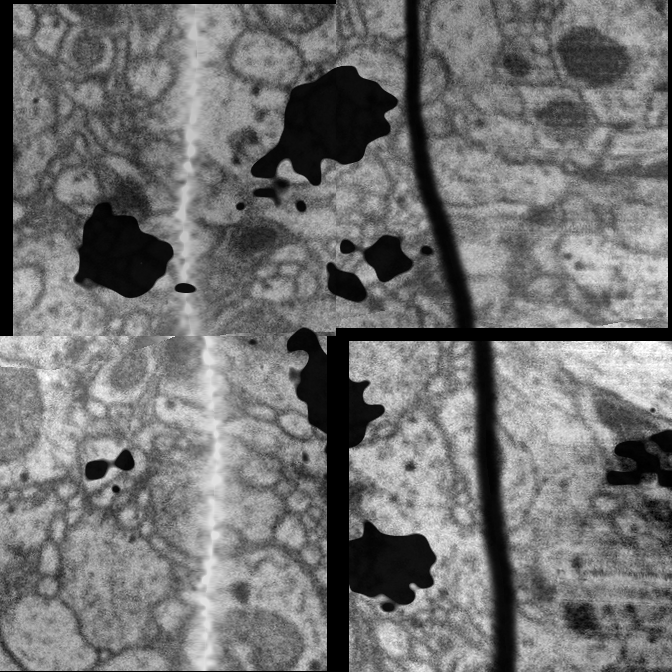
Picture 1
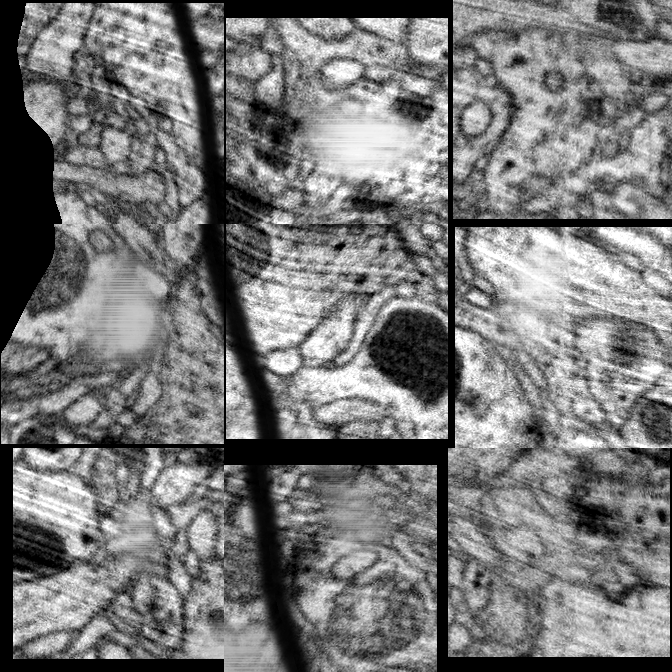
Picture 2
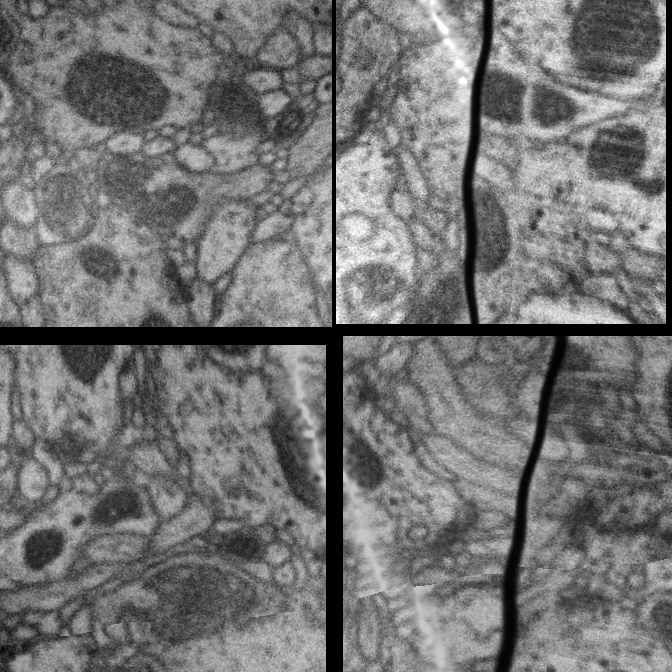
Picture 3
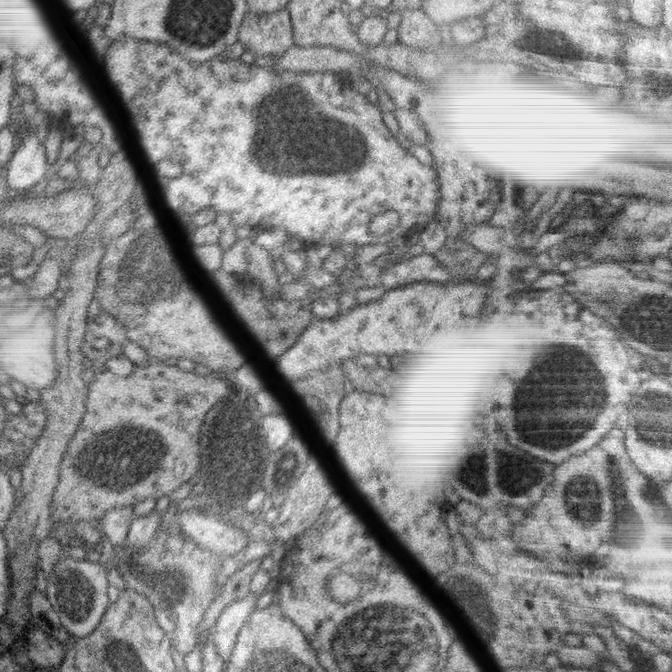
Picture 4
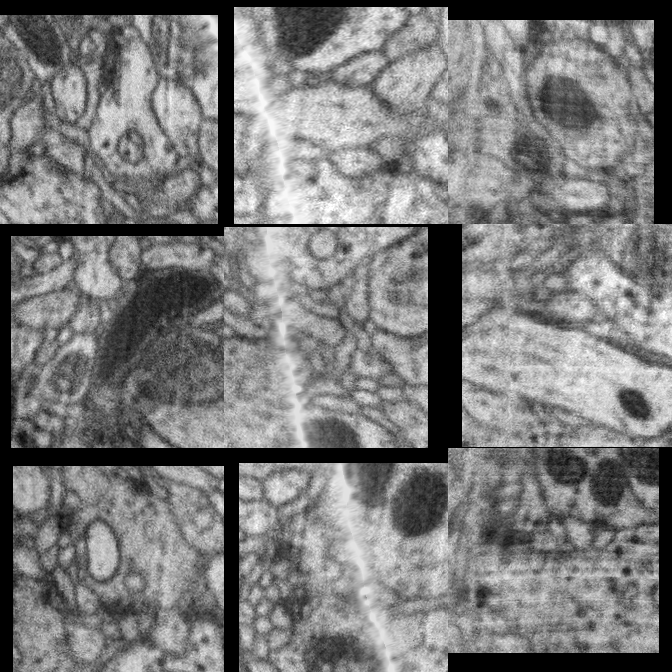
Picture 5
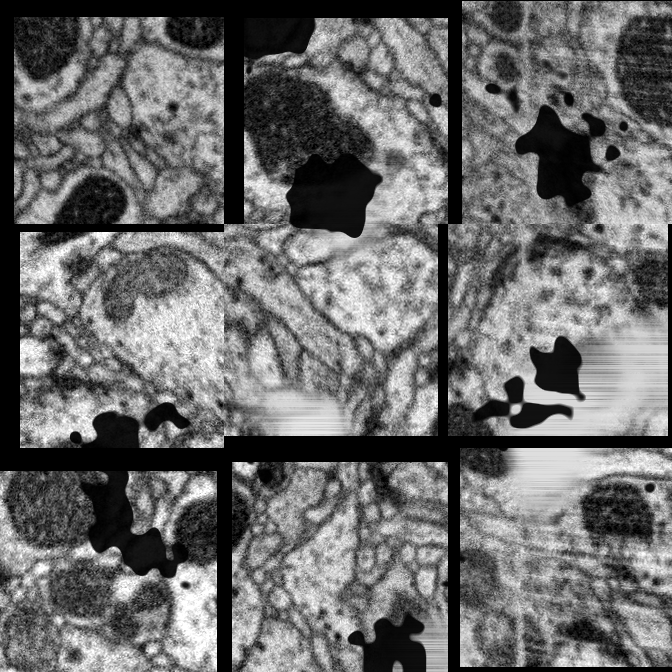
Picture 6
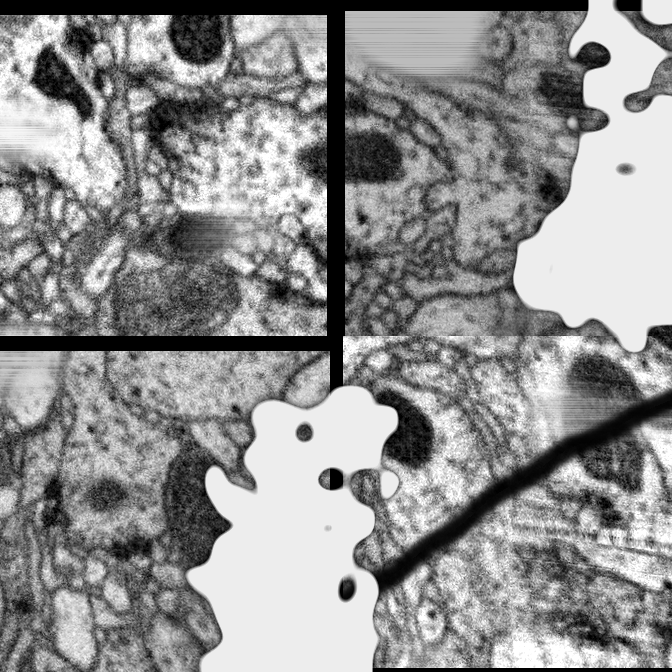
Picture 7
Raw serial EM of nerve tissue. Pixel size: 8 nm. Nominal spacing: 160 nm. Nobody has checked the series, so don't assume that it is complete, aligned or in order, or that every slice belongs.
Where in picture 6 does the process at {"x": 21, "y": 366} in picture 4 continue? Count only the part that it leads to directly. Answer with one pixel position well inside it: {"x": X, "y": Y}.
{"x": 27, "y": 357}

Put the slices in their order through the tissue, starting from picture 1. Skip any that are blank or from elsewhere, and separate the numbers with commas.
1, 5, 2, 7, 4, 3, 6

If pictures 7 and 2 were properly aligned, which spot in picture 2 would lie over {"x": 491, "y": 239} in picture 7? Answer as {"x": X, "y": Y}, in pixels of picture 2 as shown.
{"x": 527, "y": 161}

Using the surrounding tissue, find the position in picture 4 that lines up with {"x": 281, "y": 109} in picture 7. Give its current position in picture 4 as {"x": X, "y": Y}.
{"x": 282, "y": 95}

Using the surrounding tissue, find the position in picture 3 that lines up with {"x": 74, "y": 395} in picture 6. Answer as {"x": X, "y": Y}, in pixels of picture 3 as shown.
{"x": 91, "y": 4}

